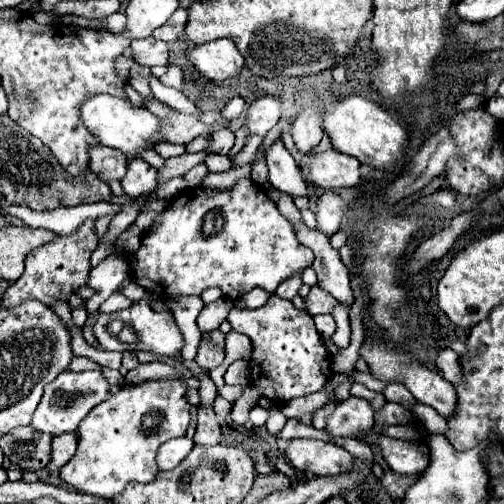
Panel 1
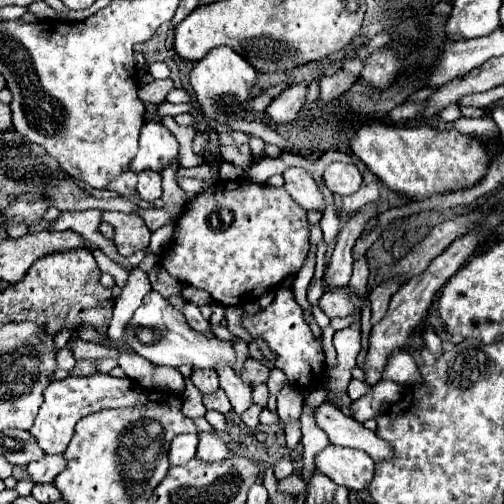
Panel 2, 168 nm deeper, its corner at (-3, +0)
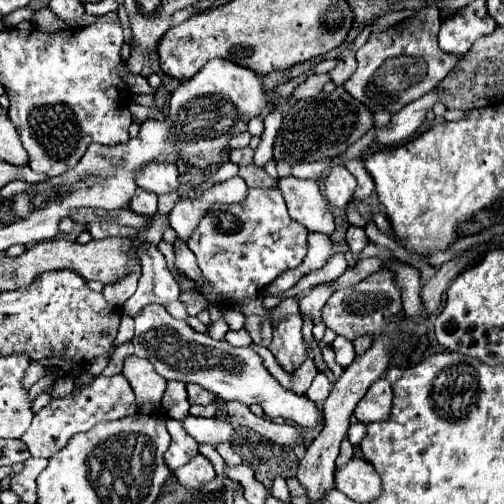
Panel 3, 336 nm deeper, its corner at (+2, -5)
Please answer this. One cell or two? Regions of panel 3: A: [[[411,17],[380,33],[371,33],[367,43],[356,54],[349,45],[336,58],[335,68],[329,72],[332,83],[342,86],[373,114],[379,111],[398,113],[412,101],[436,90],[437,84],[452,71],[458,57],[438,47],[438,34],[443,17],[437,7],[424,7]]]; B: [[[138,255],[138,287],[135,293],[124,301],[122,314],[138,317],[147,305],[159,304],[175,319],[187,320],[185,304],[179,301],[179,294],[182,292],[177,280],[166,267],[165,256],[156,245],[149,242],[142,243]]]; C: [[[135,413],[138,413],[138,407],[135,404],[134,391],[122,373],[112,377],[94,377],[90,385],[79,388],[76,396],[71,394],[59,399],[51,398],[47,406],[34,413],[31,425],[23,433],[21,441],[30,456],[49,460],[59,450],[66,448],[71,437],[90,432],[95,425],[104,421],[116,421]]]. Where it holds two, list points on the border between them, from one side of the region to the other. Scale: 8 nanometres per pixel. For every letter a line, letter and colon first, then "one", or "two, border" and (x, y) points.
A: two, border (356, 54), (356, 68), (342, 85)
B: one
C: one

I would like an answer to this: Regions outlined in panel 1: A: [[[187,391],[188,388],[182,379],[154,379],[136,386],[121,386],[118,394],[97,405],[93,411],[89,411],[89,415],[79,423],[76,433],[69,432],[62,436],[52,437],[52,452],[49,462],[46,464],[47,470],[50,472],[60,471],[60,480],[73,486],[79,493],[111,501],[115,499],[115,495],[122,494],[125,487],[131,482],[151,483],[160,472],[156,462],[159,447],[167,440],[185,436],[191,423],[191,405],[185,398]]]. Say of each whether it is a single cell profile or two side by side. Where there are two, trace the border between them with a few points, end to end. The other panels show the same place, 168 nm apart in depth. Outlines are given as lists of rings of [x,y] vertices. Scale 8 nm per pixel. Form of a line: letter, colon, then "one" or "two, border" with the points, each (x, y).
A: two, border (76, 432), (76, 450), (60, 470)

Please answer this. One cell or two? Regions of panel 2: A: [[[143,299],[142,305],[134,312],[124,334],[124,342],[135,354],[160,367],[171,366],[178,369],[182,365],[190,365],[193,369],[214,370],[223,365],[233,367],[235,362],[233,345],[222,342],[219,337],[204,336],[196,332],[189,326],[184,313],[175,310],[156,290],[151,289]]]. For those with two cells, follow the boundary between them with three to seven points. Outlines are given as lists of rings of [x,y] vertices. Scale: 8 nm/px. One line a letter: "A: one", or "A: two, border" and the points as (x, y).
A: one

